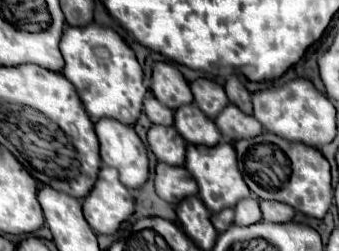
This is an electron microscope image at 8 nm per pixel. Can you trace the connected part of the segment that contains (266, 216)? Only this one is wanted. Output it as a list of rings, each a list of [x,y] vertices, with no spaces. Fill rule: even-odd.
[[[259,199],[259,205],[261,205],[261,211],[263,211],[263,221],[269,221],[269,223],[289,223],[295,215],[295,211],[285,203],[261,201]]]

